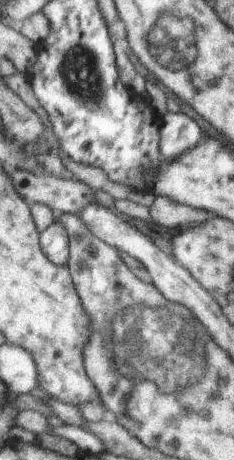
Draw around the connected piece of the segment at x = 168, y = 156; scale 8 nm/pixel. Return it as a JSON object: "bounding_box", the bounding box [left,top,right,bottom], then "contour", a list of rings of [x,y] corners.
{"bounding_box":[160,110,202,163],"contour":[[[180,110],[167,111],[160,117],[160,157],[164,163],[174,161],[202,138],[198,125]]]}

